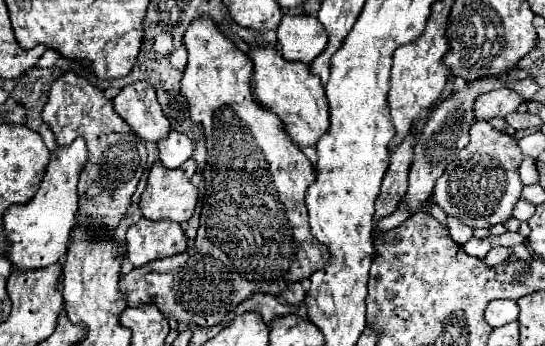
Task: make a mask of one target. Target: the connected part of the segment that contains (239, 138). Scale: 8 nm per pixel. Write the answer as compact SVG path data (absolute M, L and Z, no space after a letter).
M201 17L197 21L193 21L185 33L185 49L189 53L189 63L185 67L183 79L181 79L181 93L187 99L189 105L189 117L193 123L201 125L205 131L205 139L207 139L207 165L203 169L203 179L205 179L205 197L203 197L203 207L201 207L201 227L197 231L197 239L193 249L179 253L175 257L169 259L161 259L157 263L149 263L145 267L133 269L127 275L121 277L121 291L125 293L125 301L129 307L137 307L137 305L145 305L145 303L153 303L157 305L157 309L161 309L161 313L171 319L175 317L177 321L183 321L187 325L203 325L203 327L211 327L211 325L219 325L223 323L225 317L229 317L229 313L247 297L251 297L253 293L271 293L271 295L279 295L279 291L283 291L289 283L301 281L311 277L315 271L323 269L325 263L329 261L329 251L325 245L321 245L313 235L311 235L311 227L309 227L309 215L307 215L307 207L305 207L305 191L307 187L315 181L315 171L313 165L309 163L309 159L301 153L301 149L291 143L289 135L285 135L281 121L275 113L267 111L265 107L261 107L251 93L251 71L253 71L253 63L251 59L237 47L233 45L233 41L229 41L207 17Z

